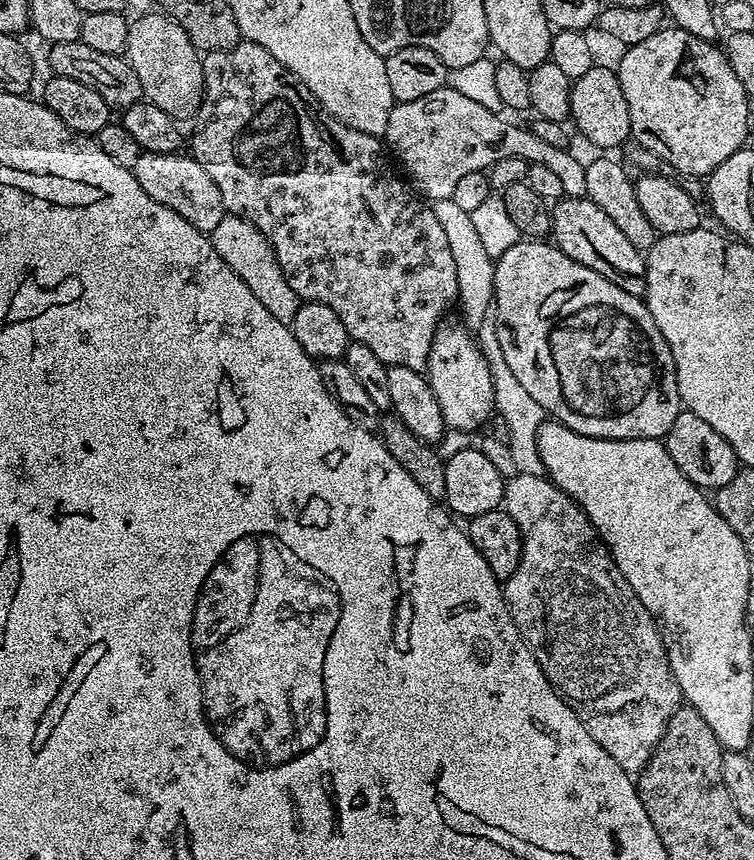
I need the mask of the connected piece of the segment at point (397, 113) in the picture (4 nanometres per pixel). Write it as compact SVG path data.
M445 86L443 88L439 88L438 90L434 90L431 94L426 94L423 98L416 98L412 102L398 102L395 103L392 107L392 110L390 112L390 118L388 118L385 121L385 135L384 135L385 143L391 148L393 148L400 164L399 167L401 168L401 171L403 170L406 172L405 177L407 178L407 181L409 182L409 185L423 198L432 202L435 202L437 200L447 200L451 199L451 196L454 192L455 184L458 183L459 179L463 178L467 174L472 174L476 172L485 171L488 169L491 169L492 165L494 165L496 162L501 161L502 158L506 157L521 157L523 160L527 161L531 164L540 164L542 166L546 166L548 170L553 171L555 175L559 179L561 179L562 188L564 192L564 196L566 198L570 197L578 197L580 199L586 198L586 172L584 165L585 163L582 160L578 160L574 155L570 154L571 151L569 149L560 148L558 146L553 146L550 144L550 142L543 141L542 138L540 138L538 135L534 134L532 130L529 127L514 124L514 123L508 123L499 113L494 113L490 110L486 110L484 106L481 106L478 104L478 102L471 101L470 98L463 97L461 93L454 90L450 86Z

